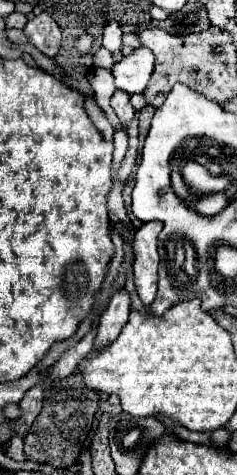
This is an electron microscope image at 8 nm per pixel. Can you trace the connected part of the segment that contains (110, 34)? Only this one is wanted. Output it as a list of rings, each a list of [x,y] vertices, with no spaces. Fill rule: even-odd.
[[[109,23],[105,25],[105,31],[103,31],[103,47],[107,47],[111,53],[117,53],[123,49],[123,43],[121,43],[121,27],[117,23]]]

